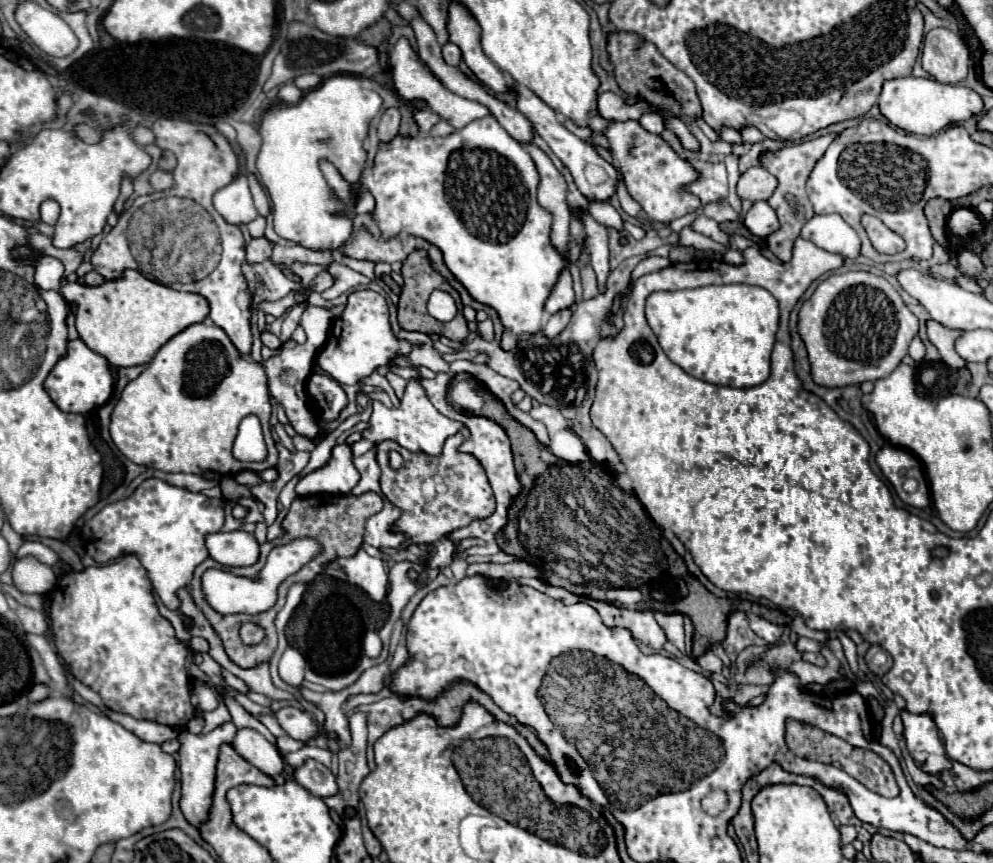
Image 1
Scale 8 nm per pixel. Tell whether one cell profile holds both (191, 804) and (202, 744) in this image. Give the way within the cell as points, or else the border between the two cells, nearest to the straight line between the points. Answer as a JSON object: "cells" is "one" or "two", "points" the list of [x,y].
{"cells":"one","points":[[194,799],[192,758]]}

